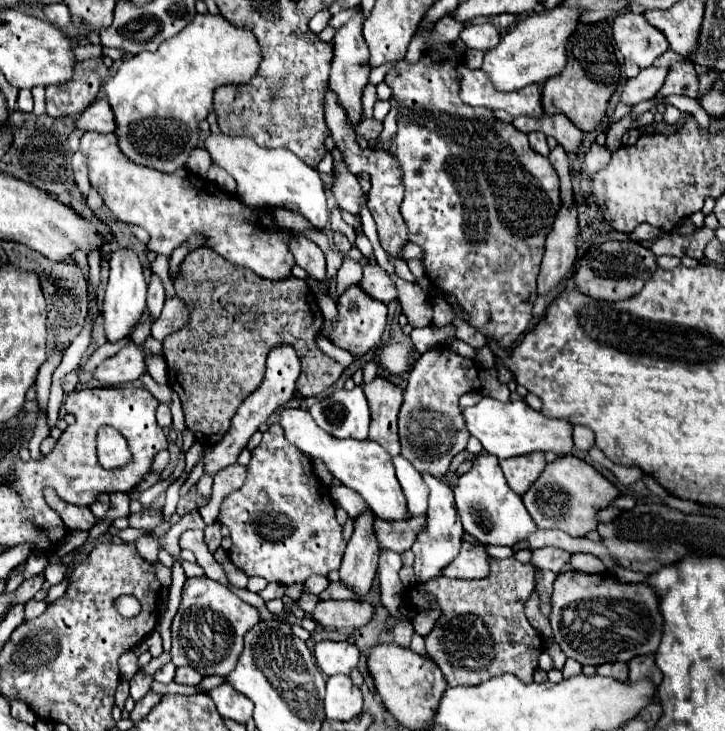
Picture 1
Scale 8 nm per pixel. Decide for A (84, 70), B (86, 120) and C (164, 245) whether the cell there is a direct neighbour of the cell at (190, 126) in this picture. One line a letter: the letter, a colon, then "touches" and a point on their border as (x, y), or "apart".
A: touches (104, 83)
B: touches (112, 111)
C: touches (143, 165)

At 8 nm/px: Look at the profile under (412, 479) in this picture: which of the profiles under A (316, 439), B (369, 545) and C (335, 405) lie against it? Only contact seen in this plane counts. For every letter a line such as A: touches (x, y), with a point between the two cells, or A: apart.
A: touches (400, 486)
B: apart
C: apart

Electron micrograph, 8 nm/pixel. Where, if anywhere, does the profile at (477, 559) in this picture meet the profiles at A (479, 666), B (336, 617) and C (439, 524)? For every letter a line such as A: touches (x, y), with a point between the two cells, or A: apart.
A: touches (473, 578)
B: apart
C: touches (451, 560)

